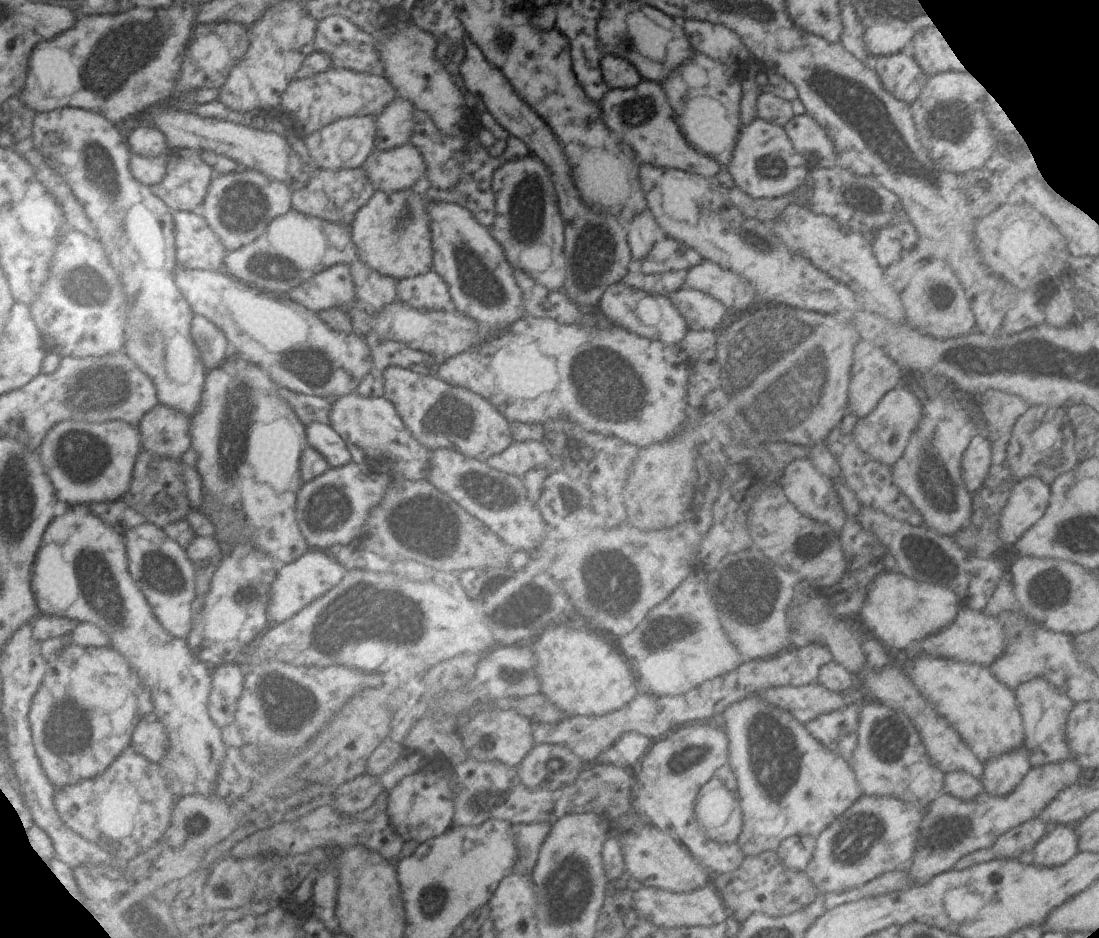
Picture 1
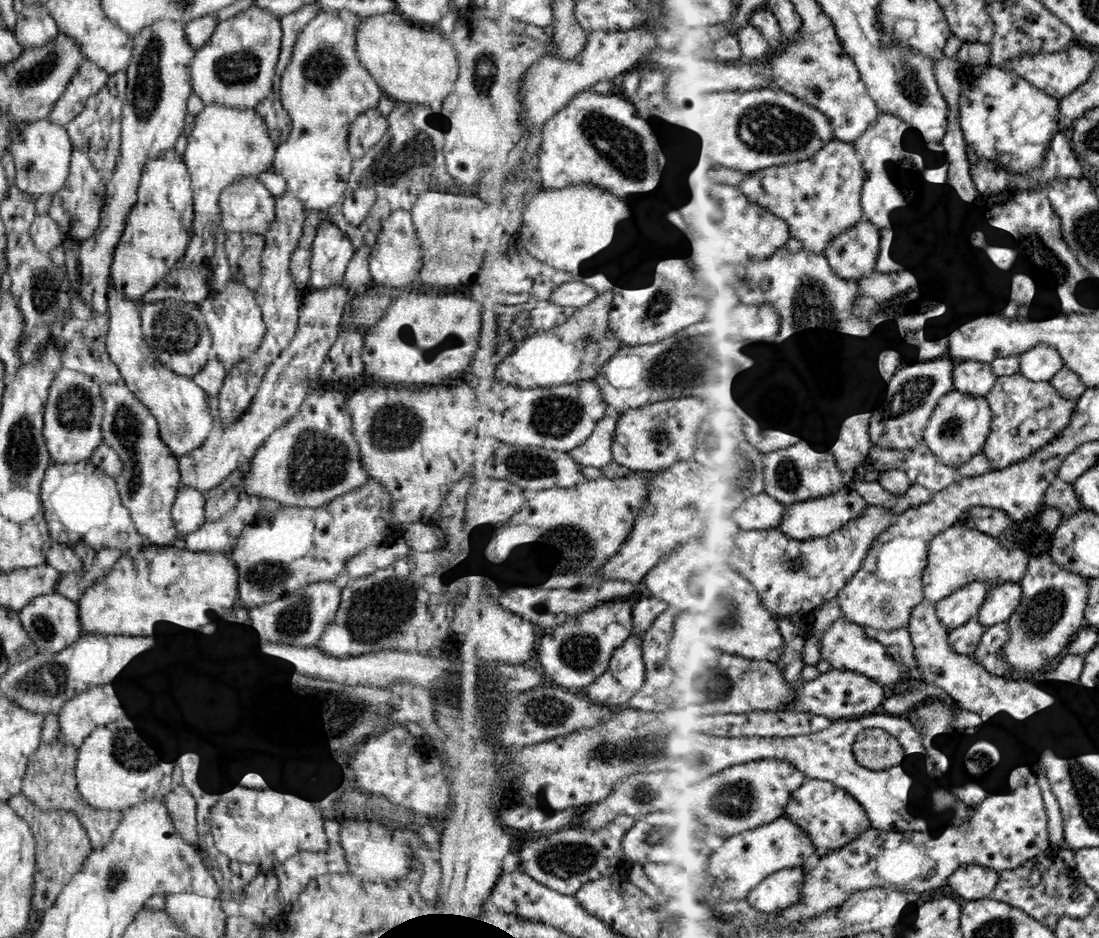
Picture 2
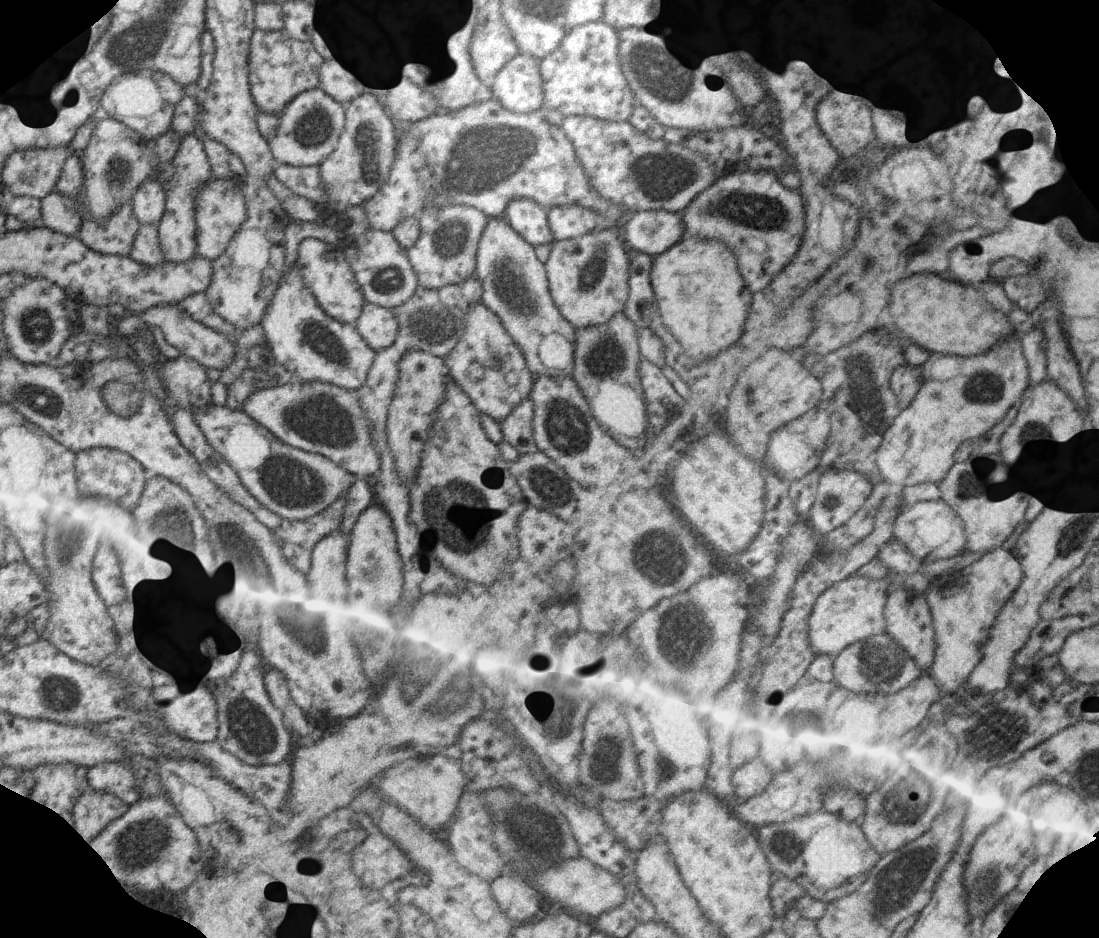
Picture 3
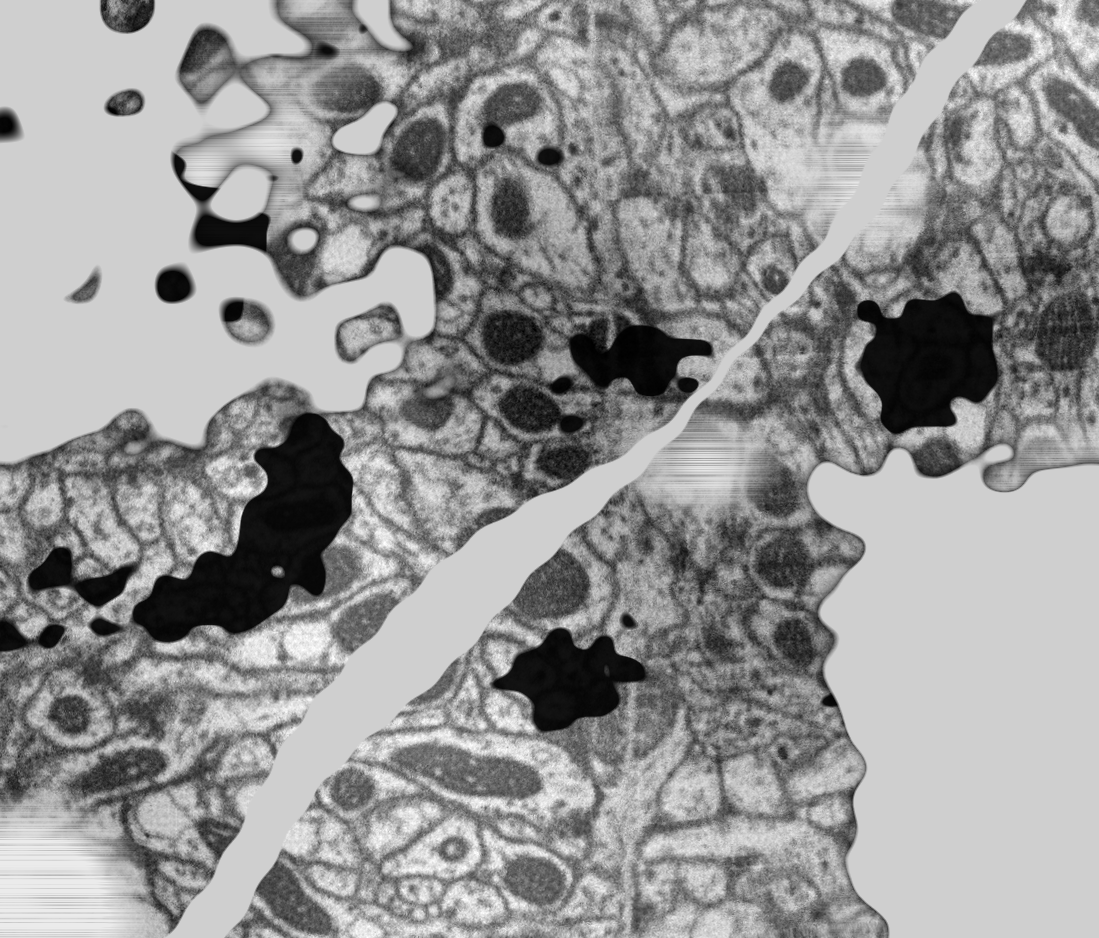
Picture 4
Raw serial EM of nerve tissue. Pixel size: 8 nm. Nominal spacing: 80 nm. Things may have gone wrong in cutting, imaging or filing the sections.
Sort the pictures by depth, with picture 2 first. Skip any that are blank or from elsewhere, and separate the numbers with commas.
2, 3, 4, 1

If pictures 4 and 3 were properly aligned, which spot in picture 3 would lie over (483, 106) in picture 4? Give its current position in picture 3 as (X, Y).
(754, 197)

